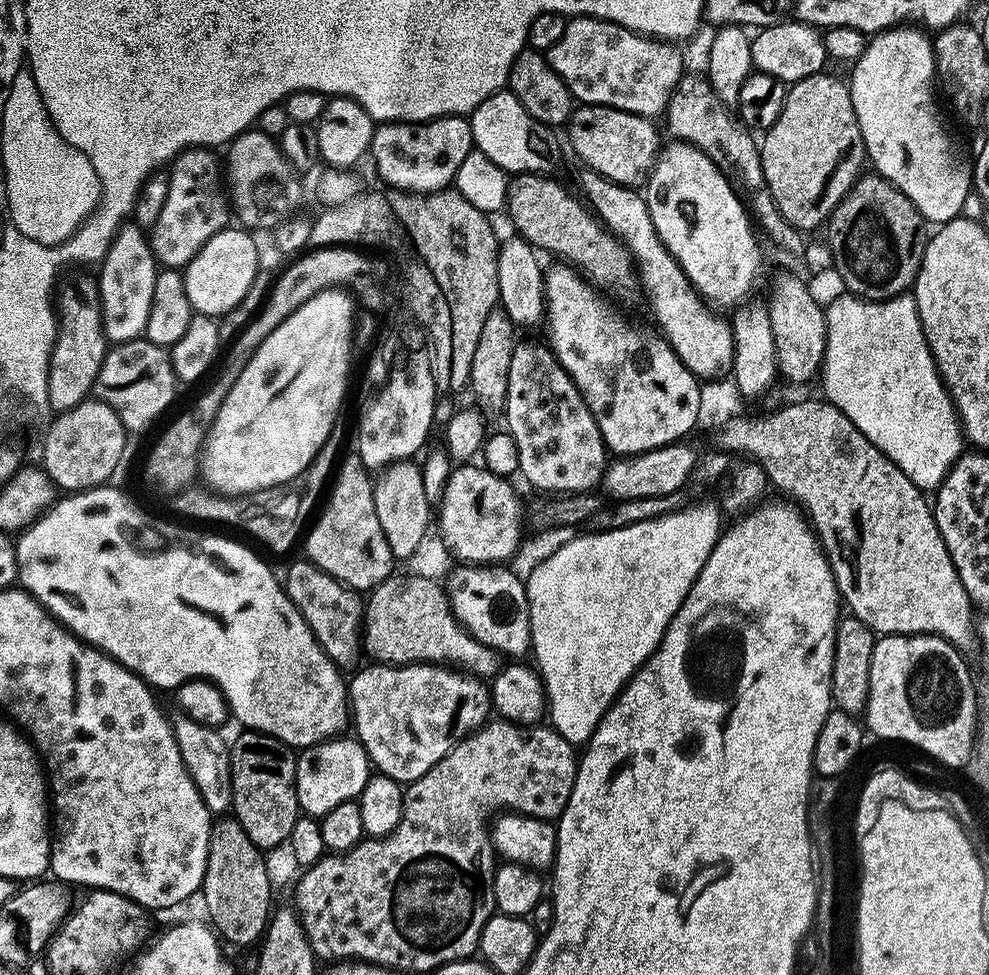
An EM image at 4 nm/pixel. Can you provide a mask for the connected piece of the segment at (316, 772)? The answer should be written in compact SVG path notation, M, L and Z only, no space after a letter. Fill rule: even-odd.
M333 738L313 748L305 748L299 753L297 762L297 796L301 813L305 817L322 818L330 810L338 810L351 800L359 801L366 790L368 781L374 775L368 752L355 738Z

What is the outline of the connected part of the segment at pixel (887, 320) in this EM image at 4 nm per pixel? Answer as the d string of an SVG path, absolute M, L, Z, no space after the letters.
M843 294L831 305L827 305L828 314L828 341L826 342L826 354L824 355L824 367L822 369L822 381L824 380L823 399L833 406L837 407L842 414L846 414L850 418L850 422L854 424L886 456L897 466L902 473L910 478L910 482L914 486L921 489L925 494L935 493L944 485L944 479L950 474L950 470L960 461L960 457L966 452L966 437L963 427L960 423L959 416L956 415L956 404L952 400L952 395L948 393L948 388L944 384L944 380L940 377L940 371L936 365L934 354L928 345L928 339L924 333L922 326L922 318L920 311L916 305L916 297L912 294L897 296L894 300L886 300L883 302L873 302L865 300L859 296L851 294Z

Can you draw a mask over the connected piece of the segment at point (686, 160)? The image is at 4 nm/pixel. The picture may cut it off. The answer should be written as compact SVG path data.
M672 142L661 151L646 181L646 199L650 218L654 218L654 230L670 250L670 254L682 266L696 291L717 309L735 310L753 295L752 287L764 272L764 252L760 249L757 229L749 209L736 197L733 181L720 172L719 166L693 144Z

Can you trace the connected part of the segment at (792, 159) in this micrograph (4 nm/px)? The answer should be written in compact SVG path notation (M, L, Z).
M828 75L811 76L787 89L781 117L771 129L763 133L760 144L762 170L765 171L768 189L783 218L803 234L810 234L815 228L823 229L827 225L834 210L842 207L852 187L865 175L866 165L869 163L849 85Z

